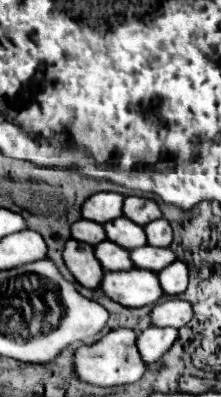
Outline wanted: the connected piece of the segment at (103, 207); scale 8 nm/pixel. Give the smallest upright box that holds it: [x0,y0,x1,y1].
[82,192,124,224]

